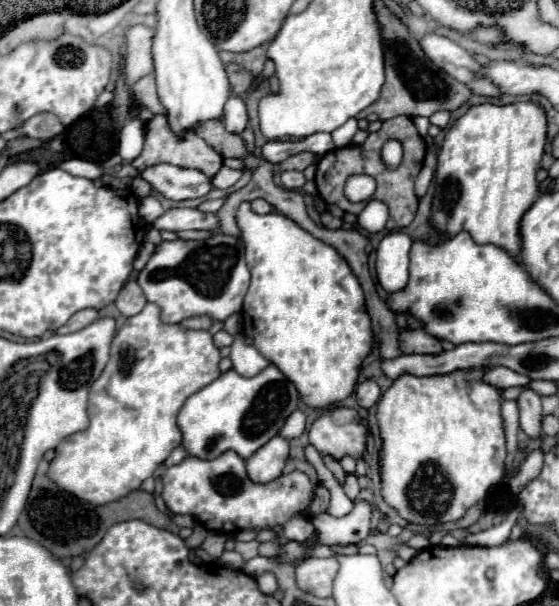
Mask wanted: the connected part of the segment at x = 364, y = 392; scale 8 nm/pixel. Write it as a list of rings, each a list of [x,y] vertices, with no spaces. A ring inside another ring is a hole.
[[[364,380],[356,386],[356,398],[358,398],[358,404],[362,408],[370,408],[378,402],[380,398],[380,386],[374,382],[374,380]]]

